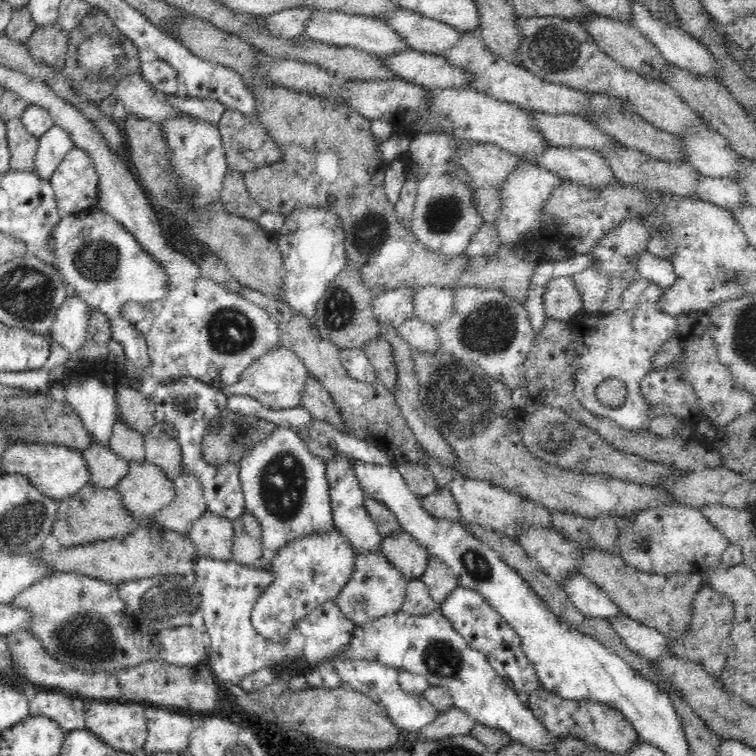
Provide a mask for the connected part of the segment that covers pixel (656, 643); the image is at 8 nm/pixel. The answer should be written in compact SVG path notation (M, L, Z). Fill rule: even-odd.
M623 613L610 618L609 622L631 651L647 658L650 662L660 660L662 656L674 655L669 638L655 628L632 620Z

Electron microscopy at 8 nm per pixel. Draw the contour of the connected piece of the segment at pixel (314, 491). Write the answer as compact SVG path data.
M280 423L272 434L246 451L238 465L245 512L254 515L262 527L263 556L253 566L268 565L275 553L280 548L288 546L292 540L310 533L336 529L331 509L329 484L325 473L327 464L310 452L304 439L288 424Z

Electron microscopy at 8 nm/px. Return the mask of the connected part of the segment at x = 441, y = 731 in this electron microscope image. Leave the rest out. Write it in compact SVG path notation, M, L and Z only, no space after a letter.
M452 706L439 712L416 736L416 739L441 739L452 735L468 735L475 725L476 719L468 716L466 711Z

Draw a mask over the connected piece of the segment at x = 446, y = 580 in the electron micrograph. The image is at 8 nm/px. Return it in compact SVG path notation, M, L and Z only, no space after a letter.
M434 555L429 556L421 579L425 582L434 601L438 604L441 604L450 594L450 591L454 590L454 587L459 584L457 575L450 570L448 565Z

